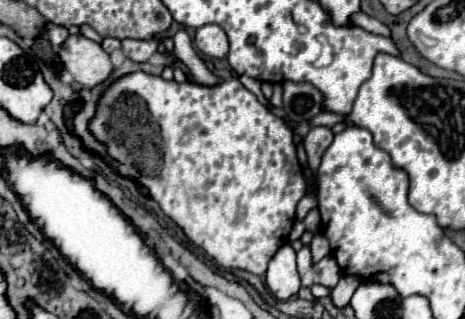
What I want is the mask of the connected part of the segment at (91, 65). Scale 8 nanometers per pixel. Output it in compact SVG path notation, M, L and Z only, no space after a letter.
M70 35L66 43L56 51L64 69L74 77L74 81L86 89L108 79L112 63L108 53L96 43L82 35Z

